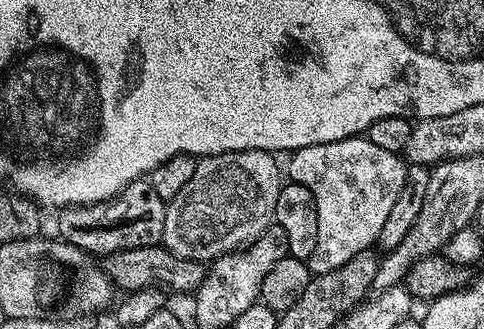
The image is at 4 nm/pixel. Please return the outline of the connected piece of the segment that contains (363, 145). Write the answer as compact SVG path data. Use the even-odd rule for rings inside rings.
M355 137L305 147L293 152L289 159L289 182L307 187L316 201L318 232L316 253L308 261L311 272L332 273L332 269L340 269L340 265L356 257L356 253L371 250L396 197L400 197L400 189L404 189L407 164L403 156L372 145L368 138Z

